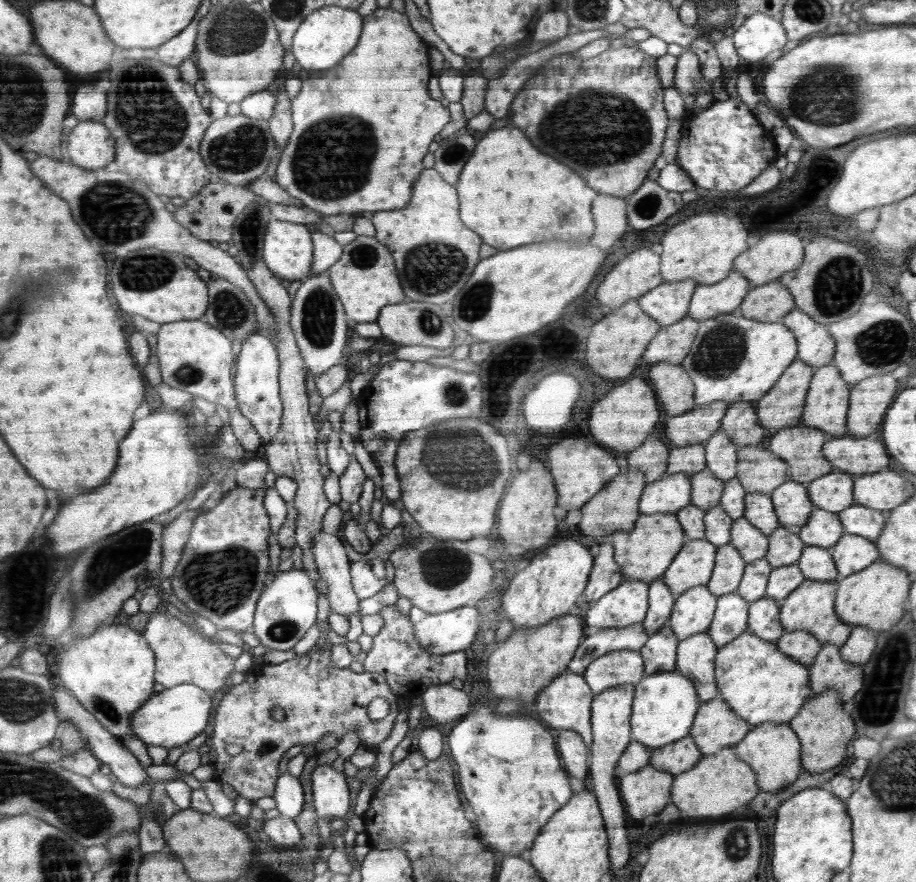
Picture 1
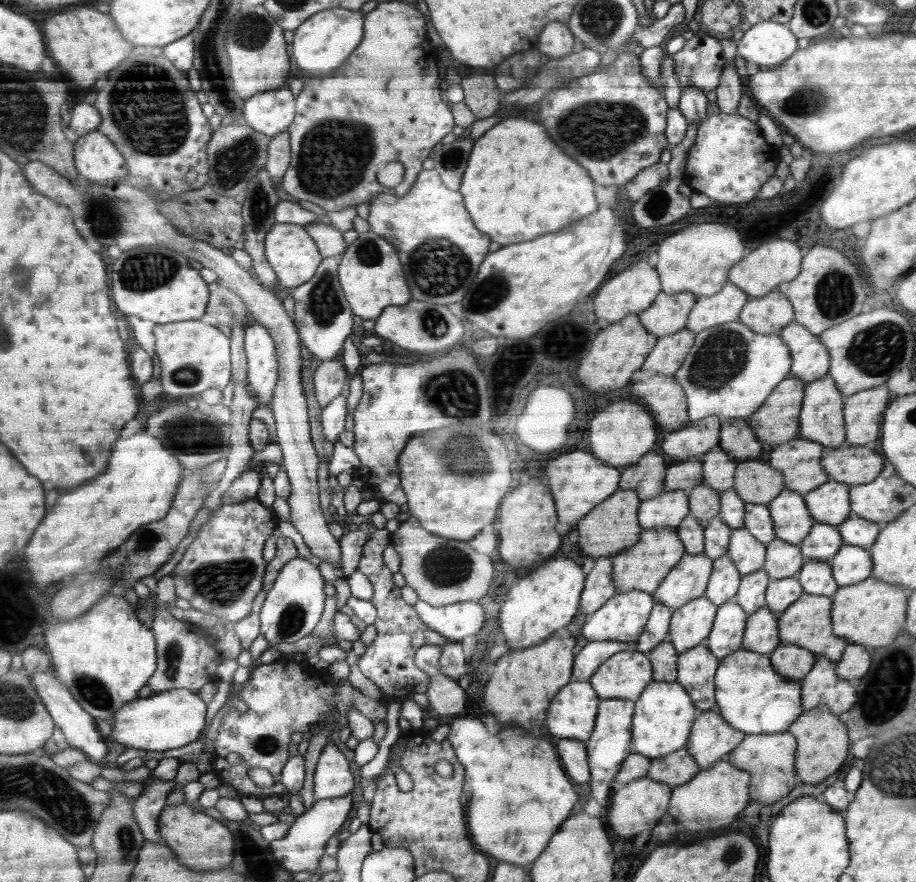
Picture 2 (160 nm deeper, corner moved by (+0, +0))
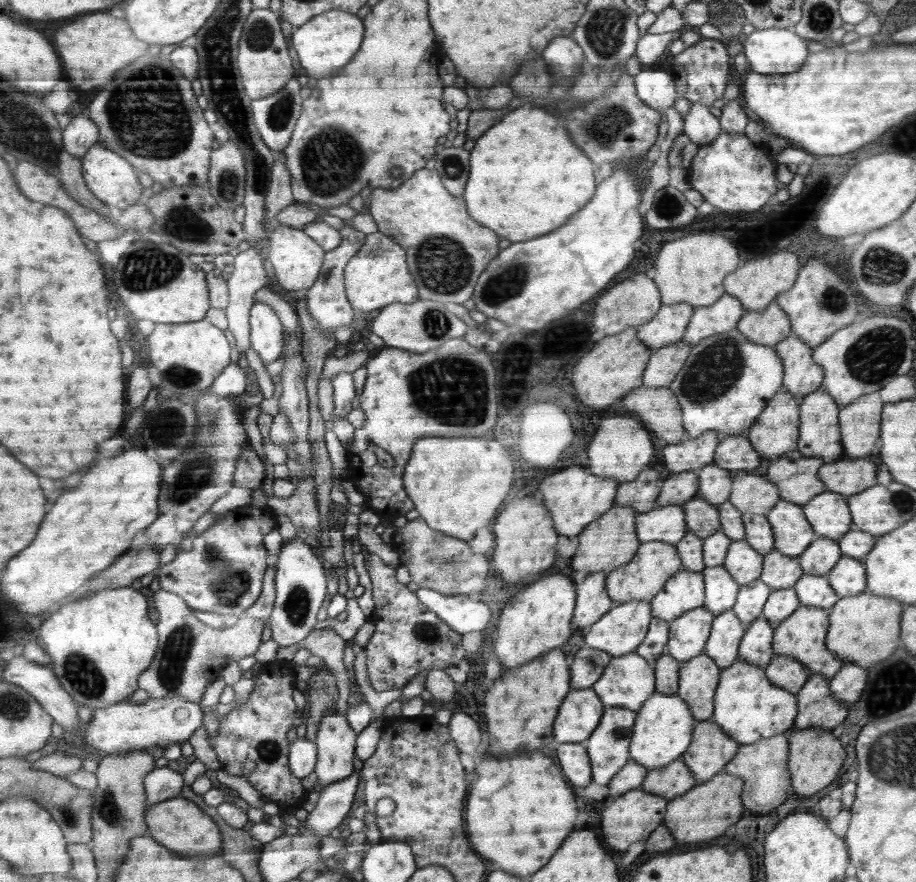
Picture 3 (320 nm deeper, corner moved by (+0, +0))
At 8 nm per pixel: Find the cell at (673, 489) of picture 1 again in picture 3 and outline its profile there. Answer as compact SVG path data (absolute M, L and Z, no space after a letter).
M673 504L672 506L657 506L650 512L638 514L636 528L638 528L638 537L641 544L644 542L661 540L662 542L669 542L670 544L675 545L688 533L686 511L680 504Z

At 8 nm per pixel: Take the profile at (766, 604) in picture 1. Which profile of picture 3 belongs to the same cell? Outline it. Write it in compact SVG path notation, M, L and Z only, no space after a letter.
M762 616L749 624L739 645L738 659L766 668L775 657L774 632L774 626Z

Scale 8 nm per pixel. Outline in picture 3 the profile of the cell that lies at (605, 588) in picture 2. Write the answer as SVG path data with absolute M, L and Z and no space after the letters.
M593 572L580 584L573 628L585 631L614 606L607 592L606 580L606 572Z

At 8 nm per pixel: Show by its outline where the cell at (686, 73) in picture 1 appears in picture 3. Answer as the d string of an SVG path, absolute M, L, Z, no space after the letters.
M691 102L687 117L683 120L683 133L700 147L714 142L720 131L719 118L710 113L709 107Z

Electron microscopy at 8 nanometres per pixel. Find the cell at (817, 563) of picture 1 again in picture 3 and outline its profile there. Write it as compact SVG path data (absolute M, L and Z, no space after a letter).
M809 572L803 574L793 586L801 605L831 610L839 602L840 596L831 587L826 576Z

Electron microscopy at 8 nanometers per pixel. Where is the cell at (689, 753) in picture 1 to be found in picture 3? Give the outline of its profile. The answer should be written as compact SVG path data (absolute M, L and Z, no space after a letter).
M681 758L667 767L650 770L639 789L667 798L670 802L691 791L696 786L694 773Z

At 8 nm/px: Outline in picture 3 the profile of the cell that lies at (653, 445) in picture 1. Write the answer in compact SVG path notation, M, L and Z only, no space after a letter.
M645 469L636 480L619 485L615 505L631 506L638 514L650 512L657 507L660 482L660 475L656 470Z

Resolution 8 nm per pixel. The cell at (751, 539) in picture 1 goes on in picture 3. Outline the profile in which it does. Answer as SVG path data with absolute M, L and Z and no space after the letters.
M745 539L734 540L725 557L724 568L741 586L754 583L762 574L765 557L756 552Z

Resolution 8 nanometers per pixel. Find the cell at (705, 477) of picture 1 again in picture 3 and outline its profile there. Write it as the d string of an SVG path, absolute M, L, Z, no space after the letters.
M703 496L694 497L685 502L682 507L686 511L688 531L698 538L704 540L722 527L719 509Z

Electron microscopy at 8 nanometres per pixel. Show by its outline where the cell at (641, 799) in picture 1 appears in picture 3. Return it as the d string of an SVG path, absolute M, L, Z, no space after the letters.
M634 789L616 797L613 802L605 808L601 820L598 822L601 835L608 848L624 852L632 842L646 840L652 832L662 825L664 812L669 801L654 793L646 793L642 789Z

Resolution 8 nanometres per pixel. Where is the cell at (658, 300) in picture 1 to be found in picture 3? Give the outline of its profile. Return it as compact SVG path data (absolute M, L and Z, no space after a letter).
M688 303L662 304L658 315L650 323L637 328L638 337L653 352L659 348L667 347L669 344L678 342L683 338L687 330L688 323L694 315L695 306Z

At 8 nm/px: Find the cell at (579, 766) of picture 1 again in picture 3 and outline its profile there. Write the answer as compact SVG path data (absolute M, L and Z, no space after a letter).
M583 743L561 744L556 750L556 758L563 765L564 776L568 776L576 788L582 789L593 782L591 761Z

